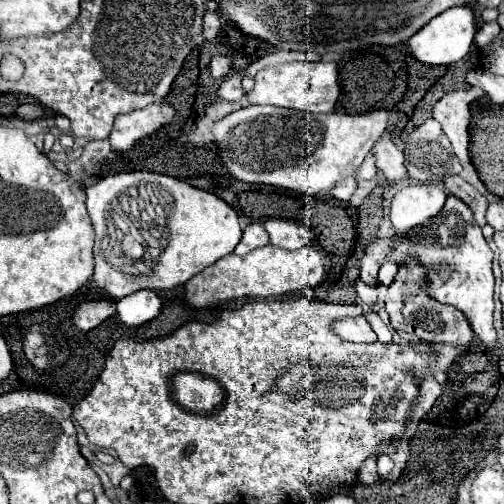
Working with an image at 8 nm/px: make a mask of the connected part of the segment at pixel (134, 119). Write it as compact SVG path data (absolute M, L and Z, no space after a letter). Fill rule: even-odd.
M152 103L144 109L116 115L112 133L108 137L114 151L126 151L140 139L154 135L160 127L168 125L176 115L176 109L168 103Z

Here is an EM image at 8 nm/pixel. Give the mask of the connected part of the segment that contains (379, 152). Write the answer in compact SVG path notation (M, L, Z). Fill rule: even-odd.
M382 137L374 145L372 151L376 155L376 167L386 175L386 179L390 179L390 181L408 179L408 169L404 165L404 155L388 137Z

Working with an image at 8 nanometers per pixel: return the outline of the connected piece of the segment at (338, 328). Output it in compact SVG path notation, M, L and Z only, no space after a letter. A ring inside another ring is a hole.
M363 315L334 321L332 331L352 343L374 343L376 341L376 333L372 331L370 323Z

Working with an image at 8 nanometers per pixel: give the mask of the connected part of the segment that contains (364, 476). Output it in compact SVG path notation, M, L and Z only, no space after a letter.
M370 458L364 461L359 471L359 481L363 485L371 485L379 480L377 471L377 458Z

